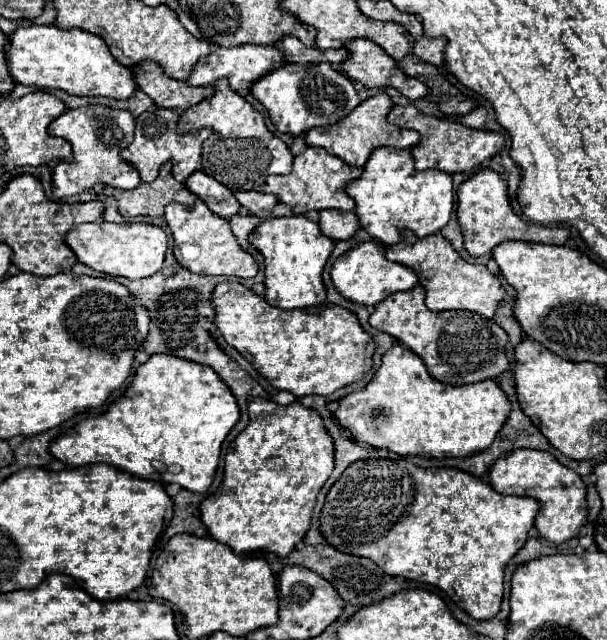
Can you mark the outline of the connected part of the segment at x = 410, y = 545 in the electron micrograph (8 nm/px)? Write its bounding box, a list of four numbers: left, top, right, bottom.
[321,459,539,619]

